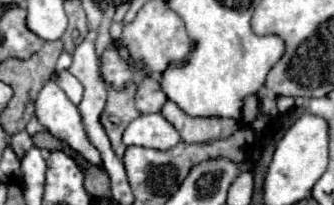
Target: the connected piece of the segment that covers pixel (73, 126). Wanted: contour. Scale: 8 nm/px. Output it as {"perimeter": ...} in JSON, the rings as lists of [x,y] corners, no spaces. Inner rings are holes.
{"perimeter":[[[53,79],[45,83],[45,87],[39,91],[33,113],[53,137],[67,143],[89,163],[101,165],[101,155],[87,139],[77,105],[69,101],[69,97],[59,89],[59,85]]]}

